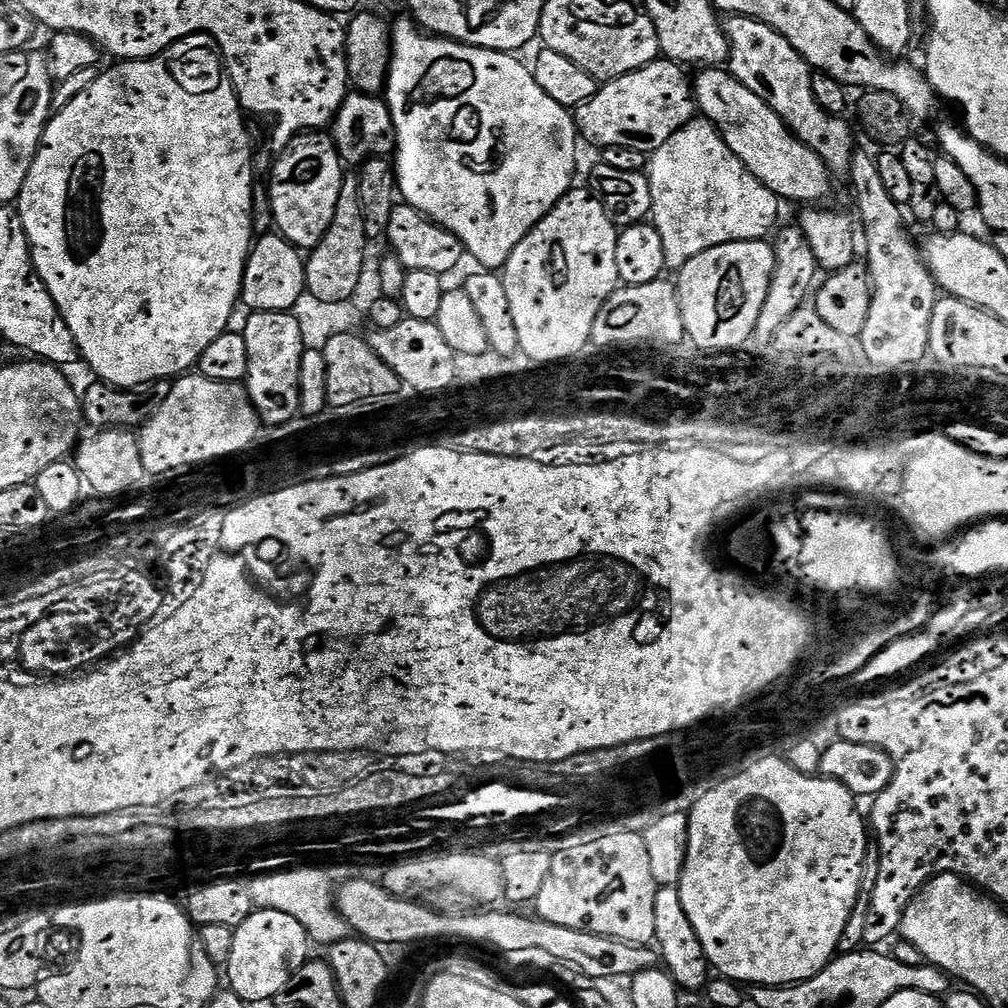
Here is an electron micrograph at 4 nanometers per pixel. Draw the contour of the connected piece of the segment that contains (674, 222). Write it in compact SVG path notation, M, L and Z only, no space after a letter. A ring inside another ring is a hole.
M703 118L692 119L672 135L670 142L651 153L646 175L652 191L650 223L658 230L658 238L662 238L665 269L684 268L690 258L698 258L698 254L706 254L706 250L723 244L771 237L777 227L776 219L779 218L782 207L780 197L762 186L762 182L758 182L758 178L754 178L754 174L746 170L738 154L734 154L734 150L726 146L726 142L720 137L720 131Z

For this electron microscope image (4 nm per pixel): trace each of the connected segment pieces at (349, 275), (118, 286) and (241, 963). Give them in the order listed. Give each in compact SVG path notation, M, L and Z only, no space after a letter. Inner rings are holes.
M345 175L342 194L338 194L338 210L334 210L334 222L330 230L318 242L318 246L307 253L304 265L304 286L321 302L346 302L358 290L358 278L366 263L364 251L370 247L366 226L362 222L362 198L358 194L359 175Z
M197 34L195 36L187 36L182 42L168 49L167 52L153 56L151 60L126 60L123 62L113 63L113 68L108 68L105 72L101 71L94 82L90 82L90 86L86 86L86 90L82 90L82 94L78 94L78 98L74 98L74 102L70 102L70 106L66 106L66 110L55 113L49 119L48 125L44 127L44 137L40 139L40 148L36 151L34 162L30 166L30 174L26 174L26 182L20 191L20 199L18 201L18 211L20 221L24 227L24 233L28 236L28 246L32 250L32 264L36 267L36 272L42 278L42 282L46 286L46 290L54 298L54 302L58 306L58 310L62 314L62 318L66 322L66 326L70 330L70 334L74 334L76 345L80 348L80 355L83 363L88 363L92 367L92 372L97 381L111 384L114 388L142 388L146 384L158 384L161 382L171 381L173 378L179 378L185 374L191 373L197 367L199 359L202 358L203 351L216 338L224 332L229 331L232 320L232 311L235 310L236 304L241 303L242 293L244 291L244 271L246 270L246 262L248 254L252 251L254 243L254 229L252 226L252 189L254 181L252 181L252 140L248 137L248 128L244 125L246 113L240 107L240 98L236 88L232 85L231 78L227 75L221 75L220 84L208 84L205 88L187 88L182 81L176 77L176 72L184 72L188 68L191 60L200 60L208 52L208 47L213 47L214 41L207 34Z
M261 908L253 910L244 921L234 929L234 947L230 950L230 958L226 965L228 971L227 987L238 998L244 1000L245 1005L260 1004L263 1000L272 1000L276 995L283 993L288 987L290 978L310 959L310 941L306 930L290 914L282 914L278 910Z

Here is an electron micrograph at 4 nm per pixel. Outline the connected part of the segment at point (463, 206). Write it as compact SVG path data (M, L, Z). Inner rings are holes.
M411 19L400 21L397 26L395 24L390 38L390 59L388 62L388 83L386 85L386 103L390 114L392 115L392 129L396 133L396 150L394 153L394 167L396 169L396 186L398 196L403 203L408 204L414 210L418 210L428 219L433 220L438 226L442 226L446 230L450 230L450 234L454 234L454 238L458 238L458 242L462 242L465 253L469 257L473 256L477 260L479 267L484 270L500 270L503 269L504 263L510 258L510 254L514 254L514 250L518 246L518 242L522 242L522 238L526 238L526 234L530 234L530 230L534 230L534 226L538 222L542 222L542 218L546 218L546 214L550 214L550 210L554 210L554 206L563 198L567 192L571 192L574 187L572 175L576 172L576 140L578 141L578 133L576 130L576 121L573 113L569 109L564 108L558 102L554 102L554 98L550 98L550 94L546 94L546 90L542 90L542 86L538 86L538 82L534 78L531 67L526 63L523 64L519 59L519 55L510 52L495 52L494 50L486 50L485 48L475 48L469 44L459 44L456 40L446 40L442 36L429 34L421 30Z

